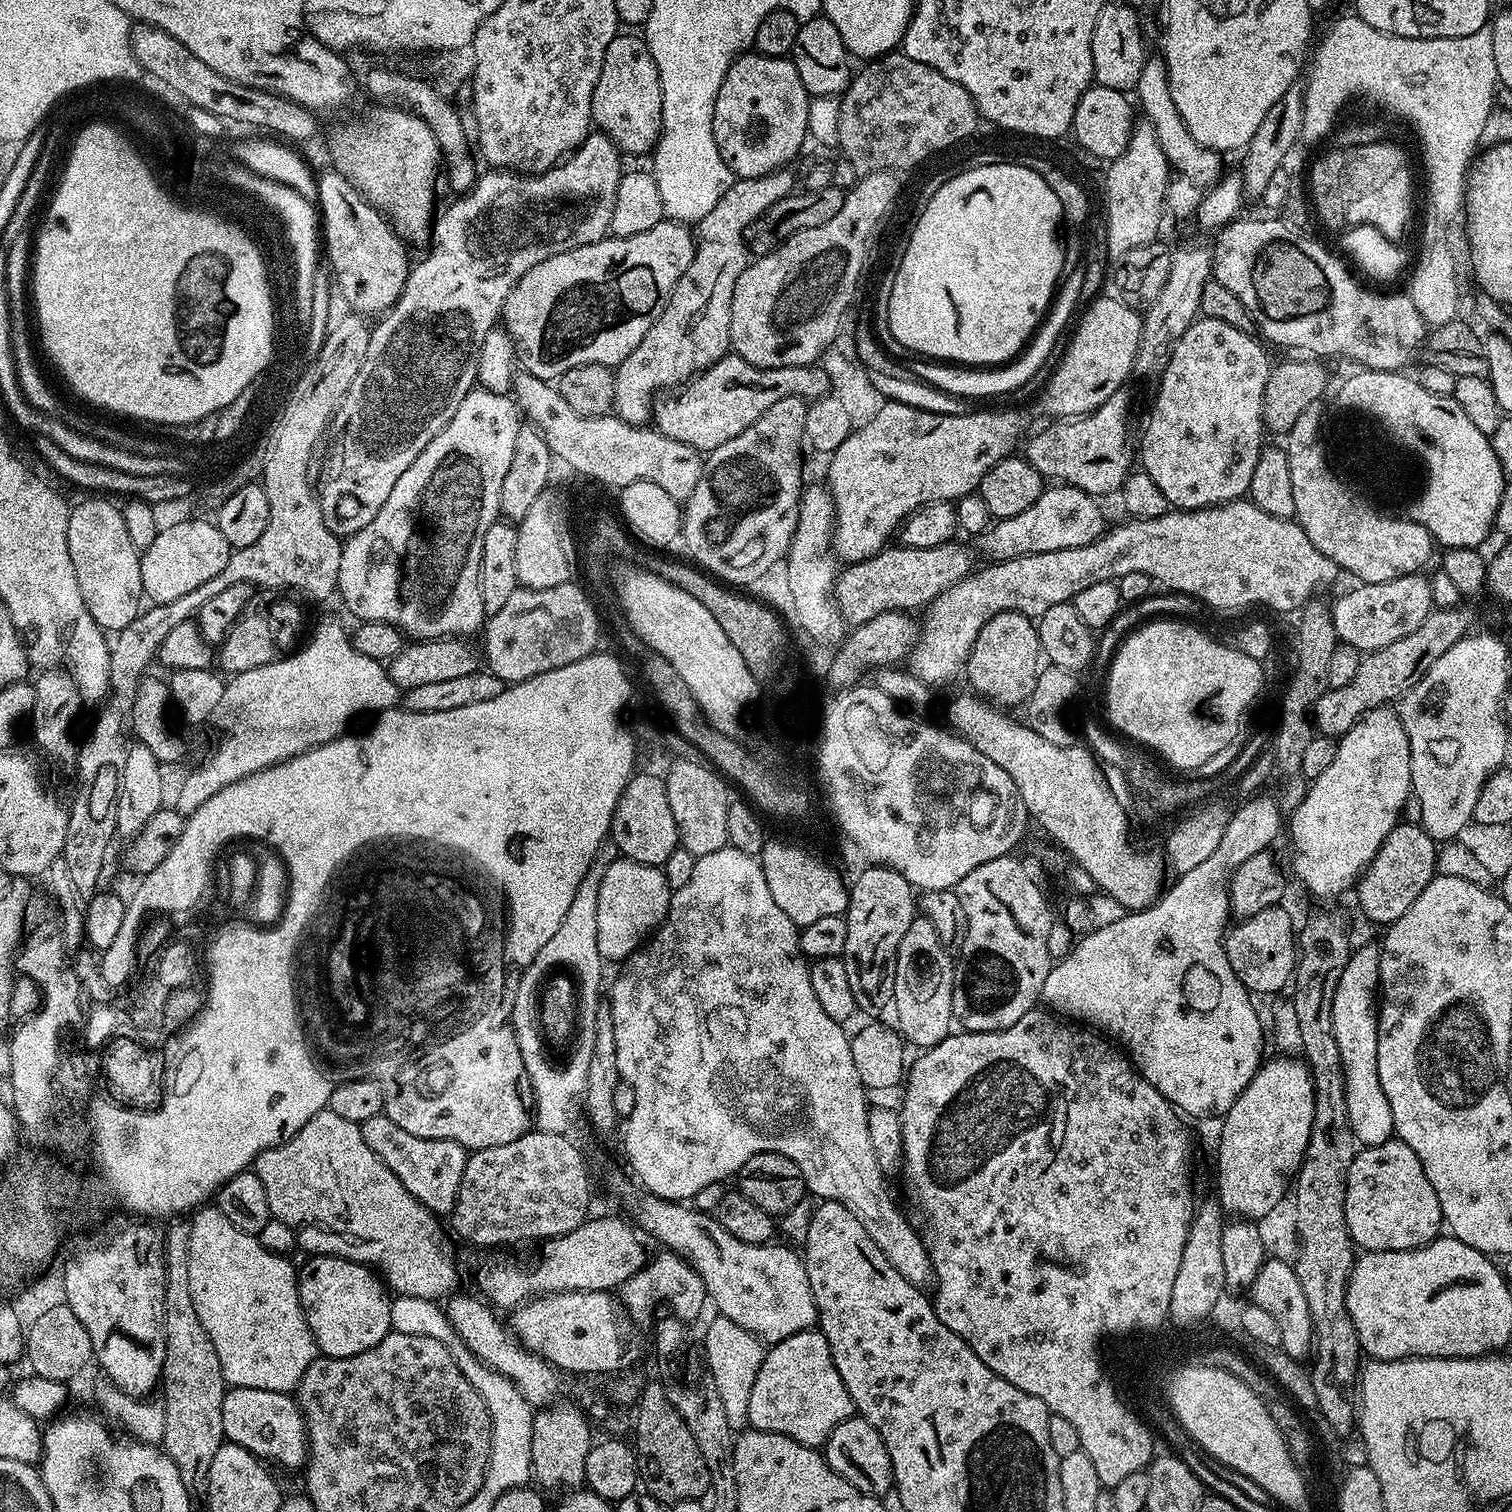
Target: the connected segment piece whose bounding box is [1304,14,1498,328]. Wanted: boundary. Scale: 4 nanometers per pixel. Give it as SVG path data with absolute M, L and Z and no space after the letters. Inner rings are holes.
M1358 14L1352 16L1344 16L1341 20L1336 20L1328 28L1328 33L1320 40L1320 46L1315 47L1314 57L1310 62L1310 71L1306 76L1306 85L1304 87L1304 136L1307 139L1320 140L1332 127L1336 124L1336 119L1340 116L1340 111L1347 106L1351 100L1369 100L1372 104L1377 104L1384 112L1389 112L1392 116L1401 116L1406 123L1412 124L1412 128L1416 131L1416 136L1420 139L1420 148L1424 151L1424 168L1428 171L1426 178L1426 210L1424 212L1424 222L1420 226L1420 232L1426 237L1426 246L1421 251L1417 251L1414 267L1411 269L1412 281L1406 288L1406 295L1412 299L1414 306L1418 310L1418 314L1422 314L1425 325L1432 328L1438 328L1444 323L1457 319L1460 308L1460 271L1454 266L1454 250L1462 250L1462 237L1466 235L1467 220L1464 214L1464 189L1468 183L1468 174L1474 163L1474 157L1477 155L1478 149L1481 147L1482 128L1487 125L1487 118L1494 111L1494 101L1496 98L1496 90L1498 81L1496 79L1496 67L1494 66L1494 38L1492 37L1491 27L1485 26L1482 30L1474 30L1474 34L1466 34L1465 36L1455 36L1454 38L1402 38L1394 34L1386 34L1382 30L1374 30L1374 26L1370 26L1370 22L1366 22Z

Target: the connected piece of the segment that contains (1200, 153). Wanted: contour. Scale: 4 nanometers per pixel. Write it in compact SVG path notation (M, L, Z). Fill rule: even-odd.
M1150 58L1145 62L1142 66L1142 74L1138 74L1134 96L1138 101L1139 111L1140 108L1144 111L1141 112L1143 119L1149 120L1156 128L1158 146L1162 146L1162 154L1166 154L1171 171L1177 177L1188 180L1199 190L1207 190L1219 182L1226 172L1226 167L1224 168L1223 162L1220 161L1223 160L1221 153L1194 142L1194 134L1186 130L1186 122L1182 122L1182 114L1178 114L1178 106L1174 106L1174 98L1170 98L1168 68L1163 59Z

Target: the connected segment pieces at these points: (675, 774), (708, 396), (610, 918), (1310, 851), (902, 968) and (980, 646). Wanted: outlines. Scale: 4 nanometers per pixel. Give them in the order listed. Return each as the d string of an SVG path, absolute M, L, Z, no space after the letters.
M673 759L668 774L664 777L664 785L666 786L666 798L670 798L670 811L674 813L674 822L678 826L679 847L690 850L690 854L697 857L714 854L714 850L729 847L726 834L726 810L730 803L730 795L728 796L729 785L725 777L711 766L698 766L696 762Z
M729 354L693 376L675 394L665 395L665 400L655 405L654 427L666 438L686 442L686 446L707 454L722 446L722 442L738 438L738 434L742 434L746 426L758 422L774 402L791 396L801 396L811 402L829 392L828 376L820 366L759 368L746 362L746 358Z
M623 858L607 866L598 891L597 942L601 961L627 960L663 924L672 894L660 868Z
M1395 707L1370 710L1345 736L1339 737L1334 763L1307 785L1304 801L1291 813L1292 872L1312 896L1328 900L1355 885L1368 864L1378 854L1382 842L1401 819L1400 811L1410 800L1410 742Z
M917 915L916 919L910 922L910 930L906 930L906 935L898 946L891 1002L891 1007L896 1008L895 1027L909 1045L917 1044L920 1050L927 1050L942 1042L953 1031L953 971L953 957L939 944L934 926L924 915Z
M1020 612L994 614L978 634L968 655L966 676L968 684L977 697L996 706L1004 704L1023 705L1034 690L1036 679L1042 671L1040 639L1033 617Z

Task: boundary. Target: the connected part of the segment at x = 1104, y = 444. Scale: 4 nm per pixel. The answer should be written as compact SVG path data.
M1128 390L1110 394L1110 398L1106 398L1106 402L1102 402L1102 406L1098 406L1090 414L1053 419L1048 422L1052 424L1046 425L1041 432L1034 433L1032 437L1029 435L1022 444L1023 459L1027 460L1034 470L1038 470L1041 476L1045 478L1057 476L1060 479L1057 481L1082 490L1091 496L1105 498L1104 496L1110 495L1111 492L1112 495L1119 493L1125 478L1134 468L1134 436L1132 440L1132 432L1128 429L1128 415L1131 412L1132 396Z

